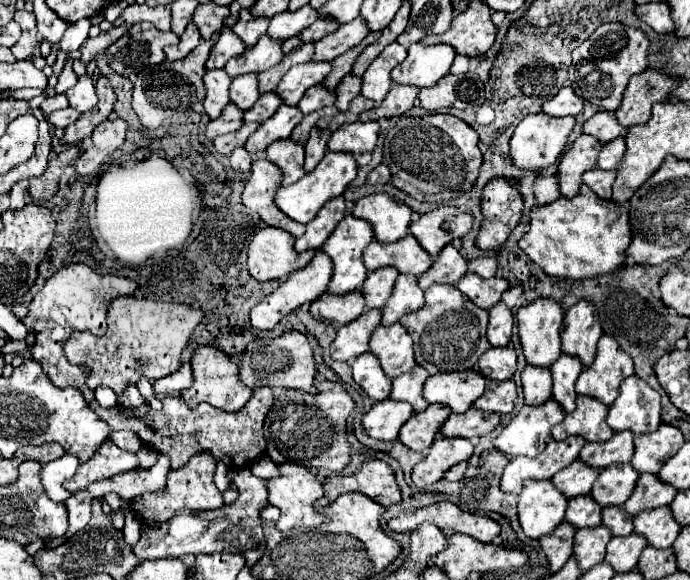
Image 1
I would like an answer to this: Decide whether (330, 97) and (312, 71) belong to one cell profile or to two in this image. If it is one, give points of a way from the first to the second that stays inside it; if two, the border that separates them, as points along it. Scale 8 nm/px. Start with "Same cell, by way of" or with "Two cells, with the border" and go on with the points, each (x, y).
Two cells, with the border (299, 105), (301, 98), (303, 98), (305, 92), (309, 91), (309, 88), (312, 88), (317, 84), (323, 83)

